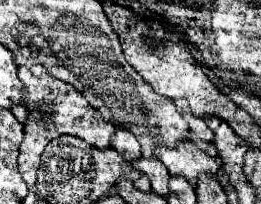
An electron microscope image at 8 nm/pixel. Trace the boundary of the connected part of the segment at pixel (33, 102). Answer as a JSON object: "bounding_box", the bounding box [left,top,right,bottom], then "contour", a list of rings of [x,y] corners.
{"bounding_box":[18,66,114,188],"contour":[[[18,66],[18,78],[22,80],[22,86],[24,86],[22,104],[28,108],[28,118],[24,122],[24,140],[22,140],[20,156],[18,156],[18,170],[22,174],[22,180],[28,184],[28,188],[36,186],[40,154],[44,152],[46,144],[54,140],[56,136],[70,134],[100,150],[110,146],[114,124],[102,120],[98,110],[92,108],[88,100],[72,84],[52,78],[42,66]]]}

